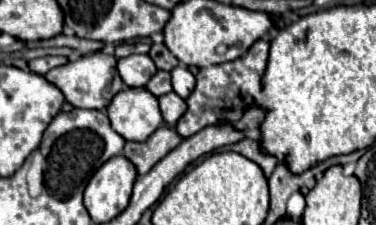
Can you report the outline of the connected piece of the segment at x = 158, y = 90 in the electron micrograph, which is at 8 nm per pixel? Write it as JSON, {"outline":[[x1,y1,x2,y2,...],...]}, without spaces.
{"outline":[[157,71,151,81,145,85,155,97,161,97,171,91,171,73,169,71]]}

